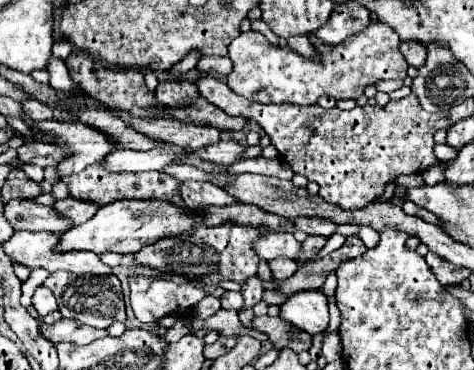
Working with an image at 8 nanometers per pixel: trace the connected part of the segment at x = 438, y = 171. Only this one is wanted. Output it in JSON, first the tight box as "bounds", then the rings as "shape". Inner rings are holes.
{"bounds":[422,164,446,186],"shape":[[[446,164],[432,166],[432,168],[424,170],[424,172],[422,172],[422,178],[424,178],[424,182],[426,182],[428,186],[436,186],[436,184],[440,184],[440,182],[442,182],[442,170],[444,170],[444,168],[446,168]]]}

